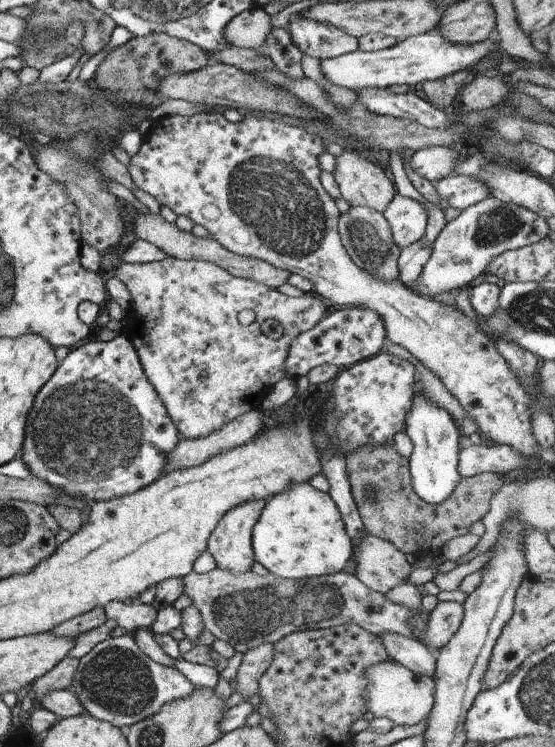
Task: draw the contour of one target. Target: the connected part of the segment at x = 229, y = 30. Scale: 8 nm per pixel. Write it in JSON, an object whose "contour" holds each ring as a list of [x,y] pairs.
{"contour":[[[249,7],[235,16],[224,30],[228,45],[241,49],[258,50],[272,30],[271,16],[264,9]]]}

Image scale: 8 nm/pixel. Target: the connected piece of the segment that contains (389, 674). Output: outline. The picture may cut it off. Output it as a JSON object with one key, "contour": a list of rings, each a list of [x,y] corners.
{"contour":[[[391,659],[370,666],[364,672],[364,678],[368,678],[364,698],[368,694],[368,710],[375,717],[389,718],[395,725],[416,726],[430,716],[429,712],[434,706],[435,692],[435,684],[430,676],[414,674],[412,670],[408,670],[402,664]]]}

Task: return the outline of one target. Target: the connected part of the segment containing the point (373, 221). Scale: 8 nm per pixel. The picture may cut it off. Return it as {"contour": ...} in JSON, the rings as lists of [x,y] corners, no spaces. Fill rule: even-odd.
{"contour":[[[351,206],[346,214],[340,215],[338,230],[346,252],[358,268],[366,270],[368,274],[372,274],[384,282],[398,280],[398,276],[400,276],[398,259],[401,249],[400,246],[396,246],[392,232],[390,232],[390,224],[381,212],[363,206]]]}

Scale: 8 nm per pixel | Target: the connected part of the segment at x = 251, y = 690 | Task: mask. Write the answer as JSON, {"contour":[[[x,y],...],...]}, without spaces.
{"contour":[[[264,643],[244,653],[237,671],[236,692],[246,701],[257,700],[260,677],[268,670],[273,658],[274,643]]]}

